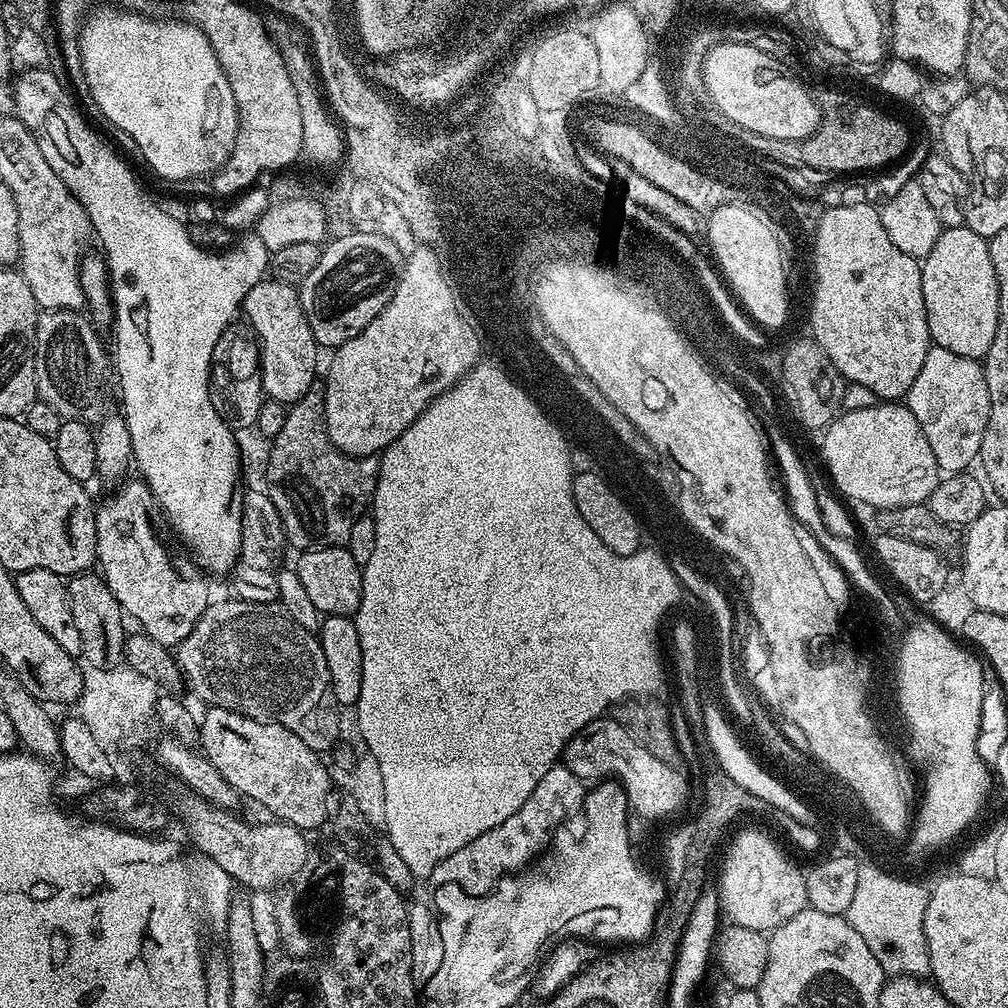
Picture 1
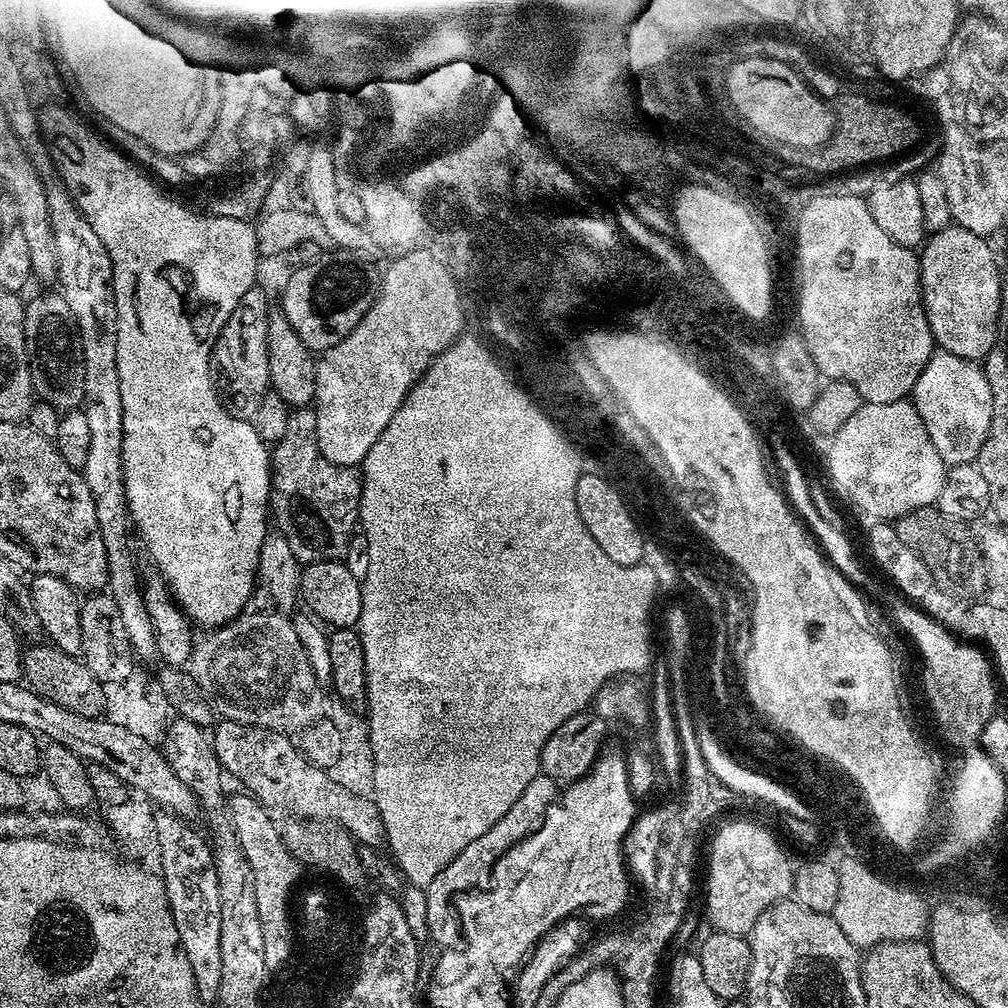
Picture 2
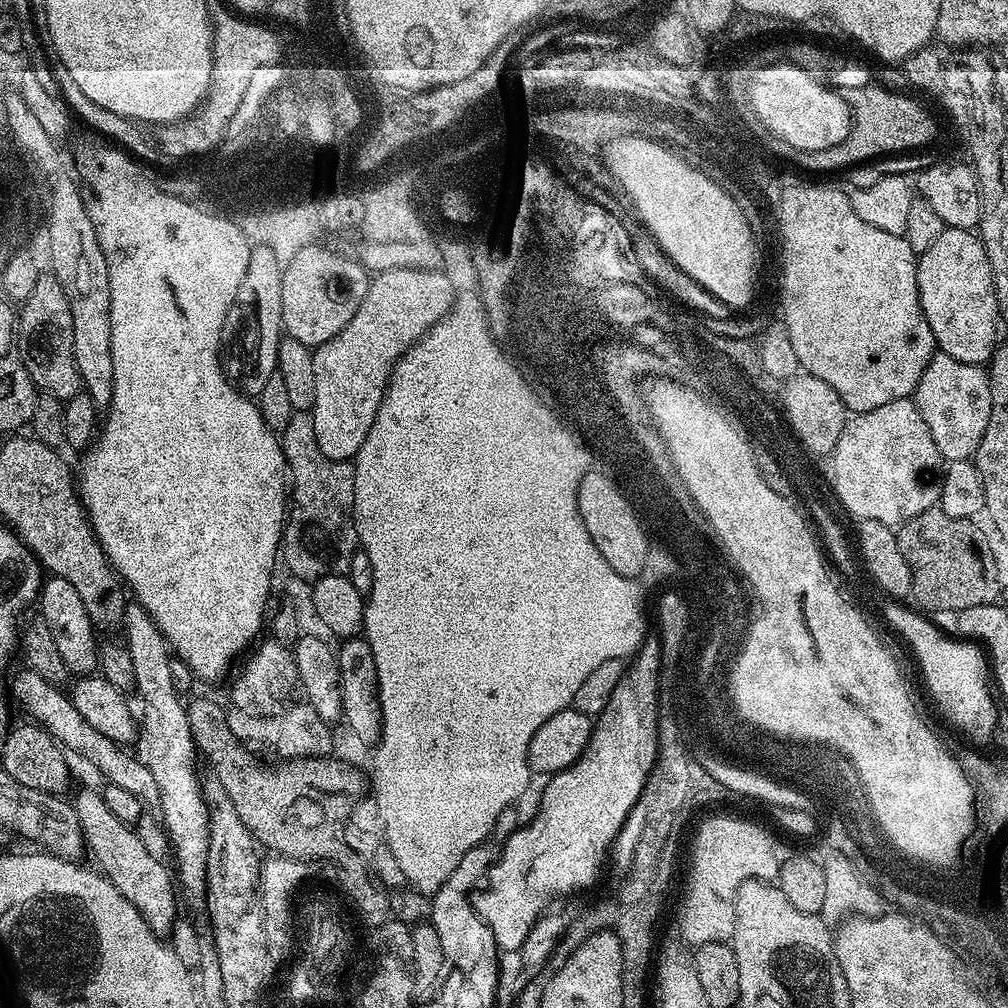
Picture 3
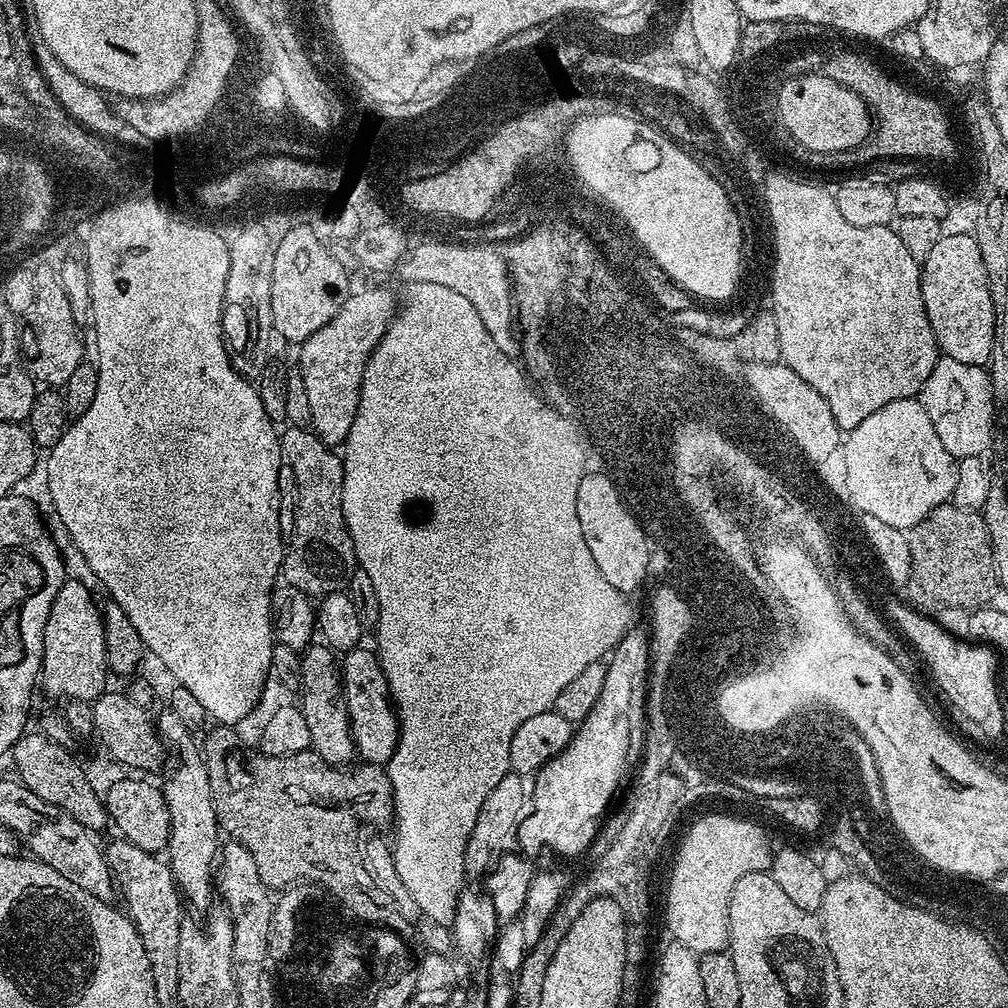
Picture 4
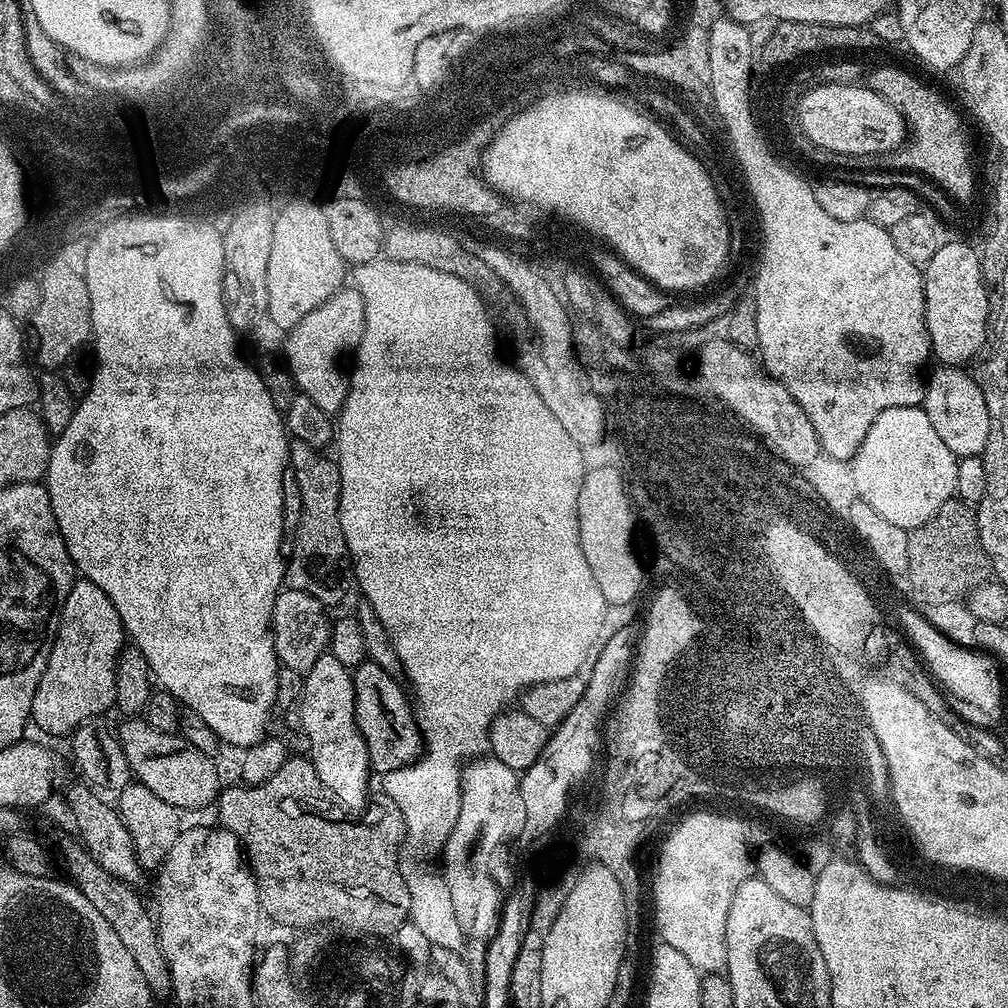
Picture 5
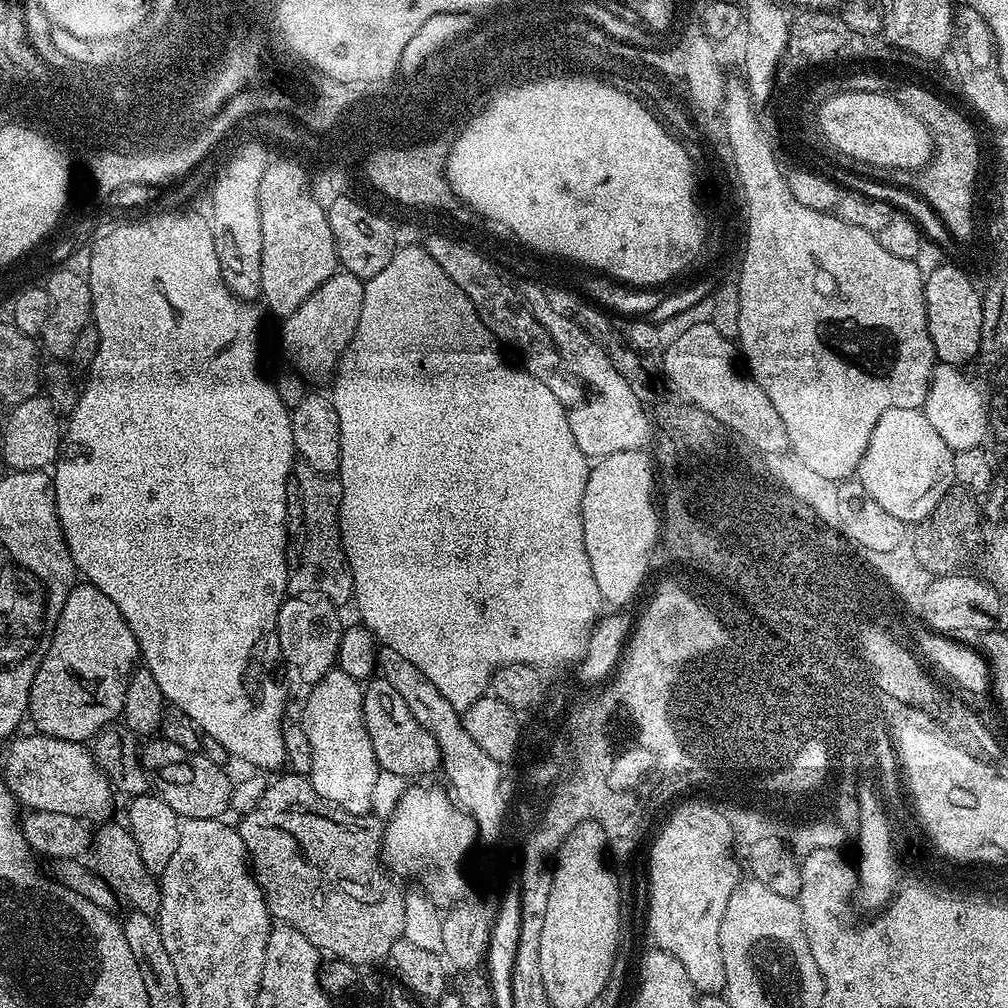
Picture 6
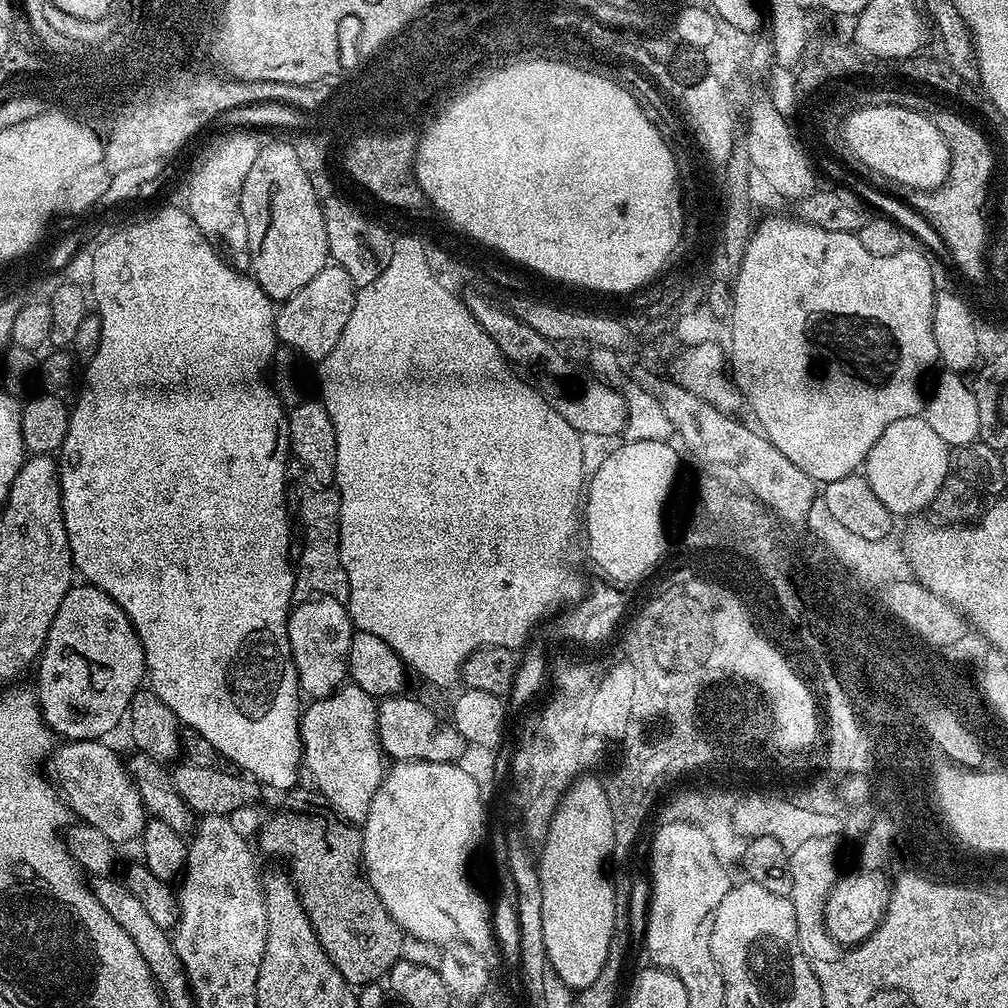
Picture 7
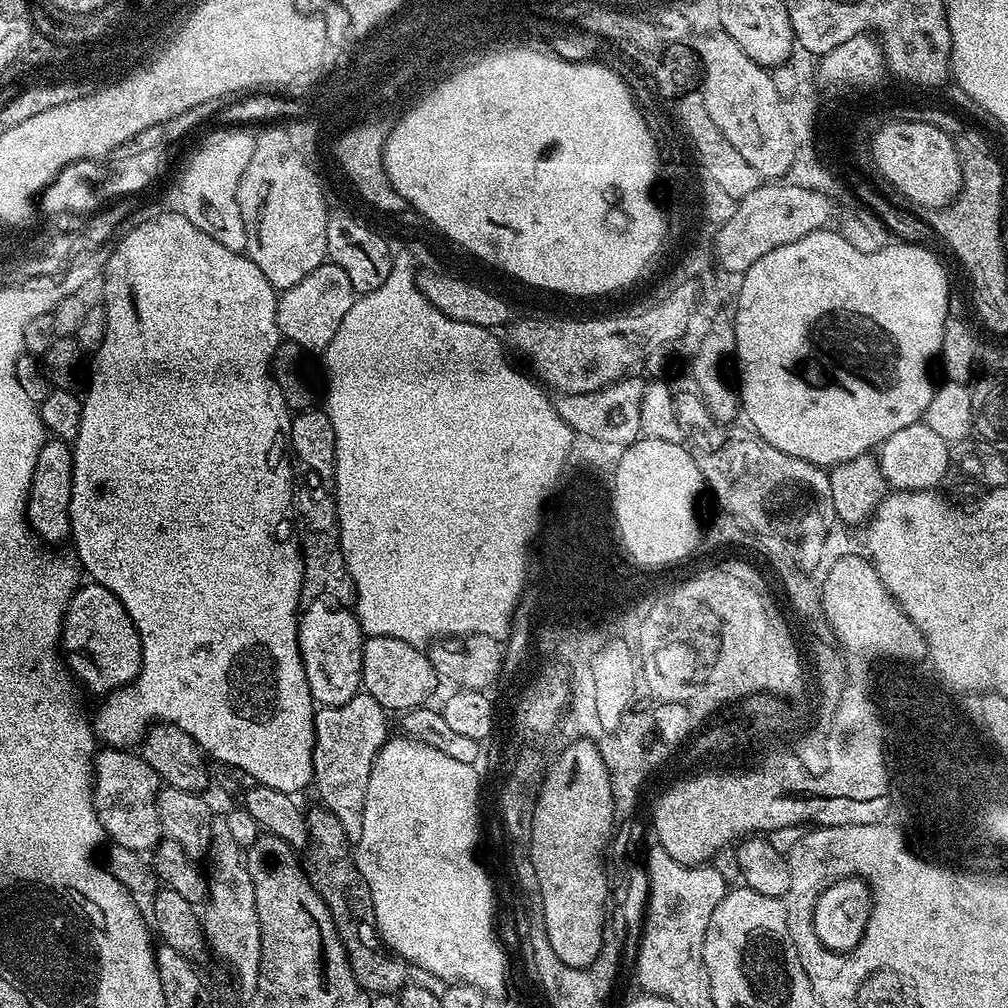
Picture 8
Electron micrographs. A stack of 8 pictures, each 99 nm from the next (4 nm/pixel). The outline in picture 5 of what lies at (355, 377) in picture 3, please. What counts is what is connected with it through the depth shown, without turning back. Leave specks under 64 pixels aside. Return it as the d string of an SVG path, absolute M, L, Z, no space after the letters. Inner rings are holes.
M345 286L334 293L318 310L310 310L298 326L288 333L282 355L296 383L299 395L310 398L318 410L329 414L339 413L346 402L349 369L344 368L344 355L351 353L362 338L364 329L364 303L355 286Z

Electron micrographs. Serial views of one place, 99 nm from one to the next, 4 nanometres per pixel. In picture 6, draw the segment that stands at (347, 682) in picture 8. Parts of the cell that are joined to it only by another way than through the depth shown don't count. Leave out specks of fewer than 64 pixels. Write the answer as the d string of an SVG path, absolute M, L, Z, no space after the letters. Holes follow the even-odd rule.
M308 596L287 597L279 608L278 630L279 648L283 663L296 674L304 686L320 681L329 669L335 667L338 646L340 645L343 625L339 612L332 601L324 597Z

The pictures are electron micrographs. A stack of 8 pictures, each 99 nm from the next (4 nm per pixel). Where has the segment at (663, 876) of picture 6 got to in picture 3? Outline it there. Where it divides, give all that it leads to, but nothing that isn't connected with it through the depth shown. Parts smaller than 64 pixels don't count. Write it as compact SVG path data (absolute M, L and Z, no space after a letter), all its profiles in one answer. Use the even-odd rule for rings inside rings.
M732 815L729 820L709 821L704 818L695 829L696 841L692 844L692 869L688 872L688 889L680 904L680 932L683 943L689 946L706 942L731 941L736 925L736 892L747 880L772 882L779 877L781 853L776 853L776 844L764 828L759 828L752 820L742 820Z

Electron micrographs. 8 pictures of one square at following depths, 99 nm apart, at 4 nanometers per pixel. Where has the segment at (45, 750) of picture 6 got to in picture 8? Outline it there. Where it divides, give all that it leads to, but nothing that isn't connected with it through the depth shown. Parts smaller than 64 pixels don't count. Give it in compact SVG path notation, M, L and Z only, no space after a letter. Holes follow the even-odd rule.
M107 746L97 751L92 778L92 805L104 827L105 837L112 844L128 847L141 854L155 849L162 839L156 814L156 795L161 787L159 774L135 751Z

